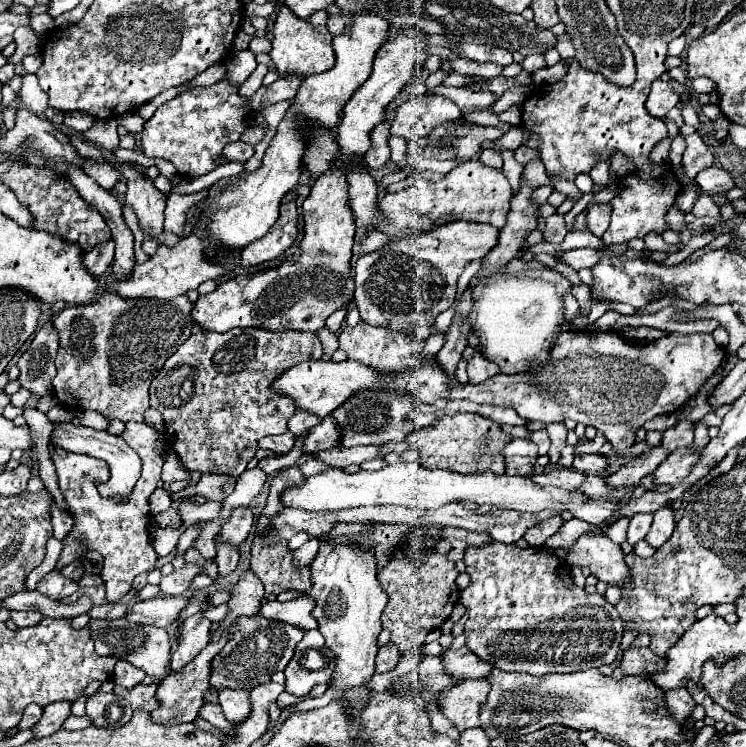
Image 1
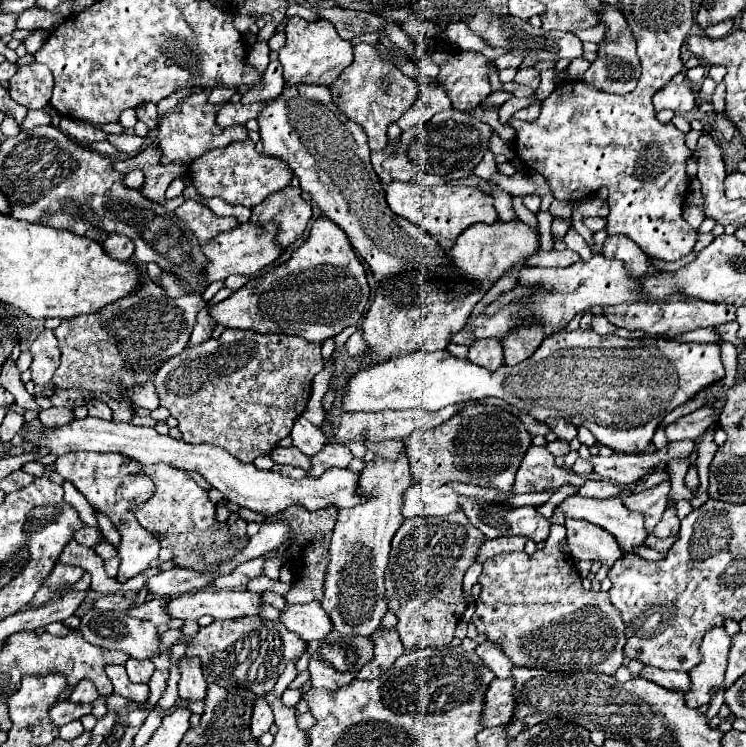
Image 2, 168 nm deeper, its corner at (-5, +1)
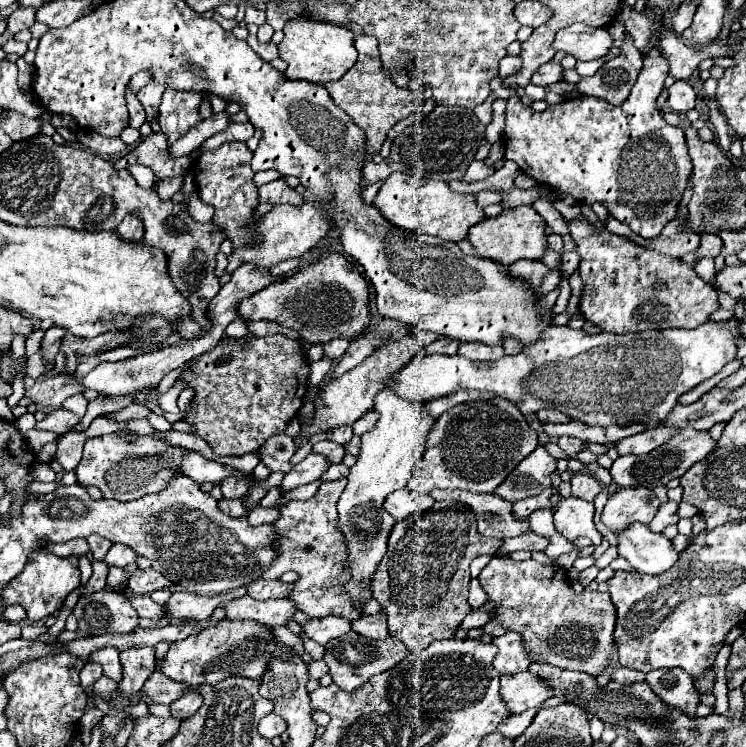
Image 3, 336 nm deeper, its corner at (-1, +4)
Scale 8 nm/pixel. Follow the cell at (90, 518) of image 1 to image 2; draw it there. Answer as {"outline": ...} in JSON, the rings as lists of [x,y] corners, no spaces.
{"outline":[[[72,452],[72,454],[64,454],[58,456],[58,460],[54,462],[58,474],[72,482],[82,494],[84,498],[88,498],[88,502],[92,504],[92,508],[104,516],[110,518],[110,522],[114,524],[114,528],[120,534],[120,544],[116,548],[116,556],[120,558],[120,566],[118,566],[118,582],[128,582],[130,578],[134,578],[136,574],[144,572],[156,558],[160,552],[160,542],[156,540],[156,536],[148,534],[148,530],[144,530],[138,523],[132,508],[138,504],[144,504],[152,494],[154,494],[154,482],[150,478],[144,478],[138,474],[136,464],[122,456],[122,454],[98,454],[98,452]]]}

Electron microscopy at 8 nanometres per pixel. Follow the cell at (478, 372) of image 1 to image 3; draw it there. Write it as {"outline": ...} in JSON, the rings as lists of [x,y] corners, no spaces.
{"outline":[[[460,343],[458,355],[470,361],[496,361],[504,355],[502,345],[484,345],[484,343]]]}

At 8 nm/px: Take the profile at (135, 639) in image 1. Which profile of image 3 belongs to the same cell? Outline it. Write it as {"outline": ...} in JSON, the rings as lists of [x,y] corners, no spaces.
{"outline":[[[110,589],[80,597],[72,615],[78,619],[78,629],[92,635],[130,633],[138,627],[138,613],[128,603],[128,597]]]}

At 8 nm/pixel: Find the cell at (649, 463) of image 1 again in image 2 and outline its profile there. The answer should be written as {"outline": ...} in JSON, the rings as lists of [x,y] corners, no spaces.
{"outline":[[[588,480],[580,488],[580,494],[590,496],[590,498],[616,498],[622,492],[624,492],[622,486],[616,486],[612,482],[604,482],[604,480]]]}

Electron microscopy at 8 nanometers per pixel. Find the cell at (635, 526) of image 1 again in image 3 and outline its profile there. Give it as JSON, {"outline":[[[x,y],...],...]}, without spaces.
{"outline":[[[648,487],[620,489],[608,499],[602,511],[602,523],[614,535],[618,535],[622,529],[628,529],[632,523],[648,525],[654,519],[658,507],[660,501],[656,499],[654,491]]]}

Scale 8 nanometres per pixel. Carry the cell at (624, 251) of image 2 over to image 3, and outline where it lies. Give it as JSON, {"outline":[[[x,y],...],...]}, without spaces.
{"outline":[[[576,217],[570,221],[570,235],[572,239],[576,241],[578,245],[578,255],[580,255],[580,277],[584,281],[584,291],[582,291],[582,297],[580,297],[580,313],[586,321],[590,321],[592,325],[596,325],[600,331],[604,333],[616,333],[616,335],[622,335],[622,333],[634,333],[634,331],[648,331],[648,329],[668,329],[668,327],[682,327],[682,329],[694,329],[698,325],[702,325],[704,321],[708,321],[710,313],[714,313],[720,305],[718,305],[718,295],[714,291],[712,285],[708,285],[706,281],[702,281],[696,273],[694,273],[694,267],[684,263],[682,259],[672,259],[670,255],[664,255],[664,253],[658,253],[658,251],[652,251],[652,249],[644,249],[644,247],[638,247],[634,245],[630,239],[626,237],[620,237],[620,235],[614,235],[610,233],[608,229],[594,229],[594,225],[586,219],[586,217]]]}

